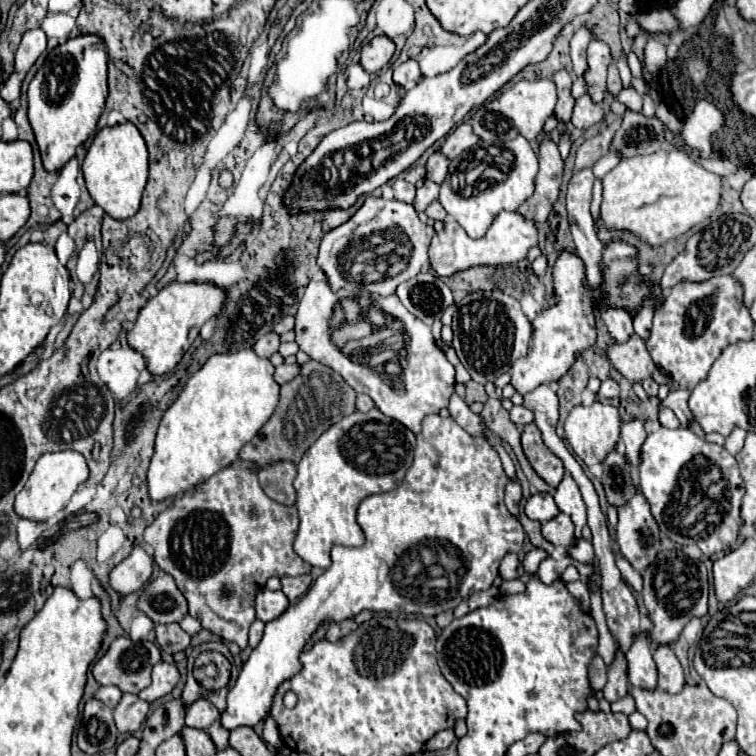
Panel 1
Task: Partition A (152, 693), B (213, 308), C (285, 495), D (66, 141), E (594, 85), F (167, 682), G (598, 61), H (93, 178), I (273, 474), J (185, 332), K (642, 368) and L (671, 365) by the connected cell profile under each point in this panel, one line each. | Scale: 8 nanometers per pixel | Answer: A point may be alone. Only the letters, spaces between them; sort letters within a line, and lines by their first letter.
A F
B J
C I
D
E G
H
K
L

